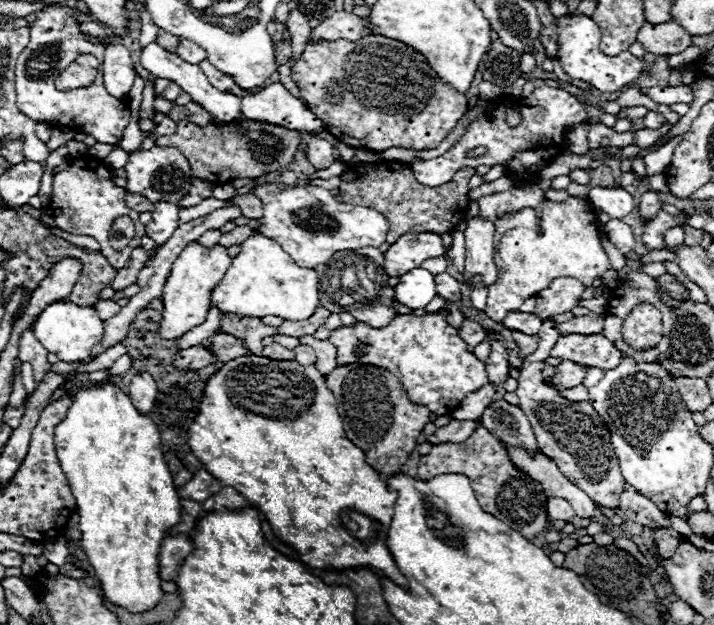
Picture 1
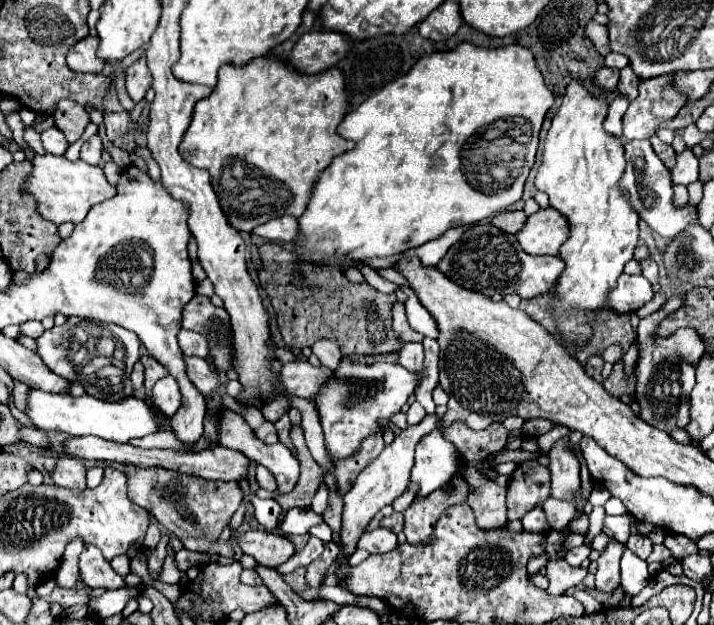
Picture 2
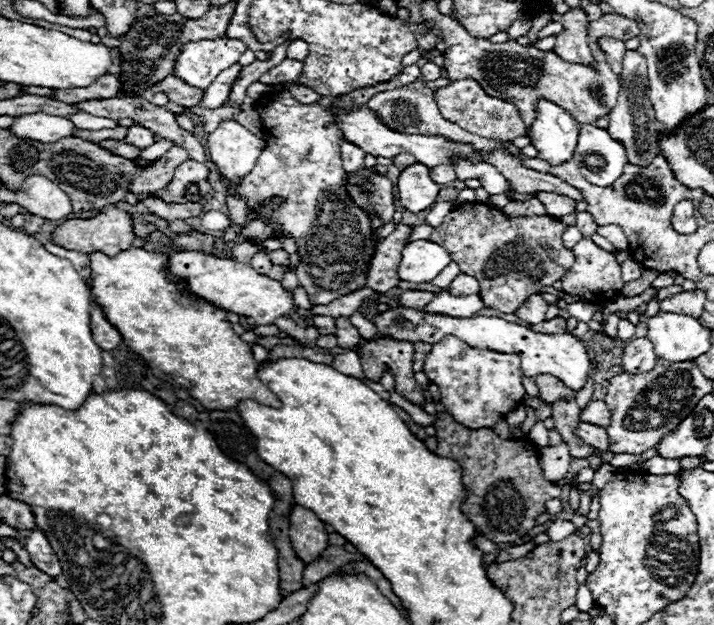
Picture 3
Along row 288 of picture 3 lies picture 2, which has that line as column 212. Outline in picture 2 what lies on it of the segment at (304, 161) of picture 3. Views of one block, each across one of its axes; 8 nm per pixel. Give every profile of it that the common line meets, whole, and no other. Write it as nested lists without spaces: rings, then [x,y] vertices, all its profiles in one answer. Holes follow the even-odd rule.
[[[194,296],[182,310],[182,326],[186,330],[200,332],[210,344],[210,356],[218,370],[226,372],[232,368],[232,346],[228,314],[224,308],[210,304],[206,296]]]

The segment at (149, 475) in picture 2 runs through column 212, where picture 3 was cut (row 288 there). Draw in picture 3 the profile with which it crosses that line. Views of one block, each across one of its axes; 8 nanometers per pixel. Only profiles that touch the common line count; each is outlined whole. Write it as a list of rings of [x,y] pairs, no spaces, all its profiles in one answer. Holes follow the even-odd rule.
[[[472,202],[472,204],[456,206],[444,218],[444,222],[438,228],[434,228],[428,240],[436,240],[438,244],[442,244],[448,250],[450,258],[460,266],[460,272],[476,276],[476,280],[480,280],[480,298],[488,308],[496,308],[500,312],[512,314],[522,306],[526,298],[530,298],[532,294],[540,294],[544,286],[552,286],[556,280],[564,276],[564,272],[568,272],[574,266],[576,262],[574,252],[562,246],[564,230],[566,226],[562,222],[552,220],[550,216],[510,218],[490,204]]]

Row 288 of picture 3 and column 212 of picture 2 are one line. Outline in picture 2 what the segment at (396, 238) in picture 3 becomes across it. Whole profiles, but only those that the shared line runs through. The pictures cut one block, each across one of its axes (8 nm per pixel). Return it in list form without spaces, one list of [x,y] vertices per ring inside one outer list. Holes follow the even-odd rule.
[[[184,356],[186,362],[186,374],[190,378],[190,382],[202,392],[202,394],[210,394],[212,390],[216,390],[220,386],[220,378],[214,370],[210,370],[210,364],[204,358],[196,358],[196,356]]]

